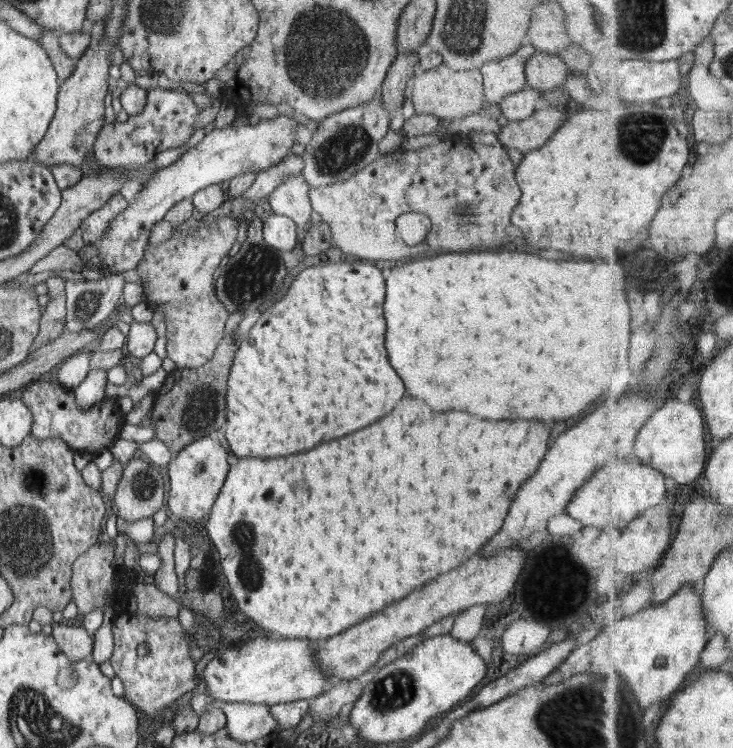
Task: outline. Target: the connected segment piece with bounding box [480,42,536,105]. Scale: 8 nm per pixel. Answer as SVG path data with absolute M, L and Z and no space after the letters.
M528 42L509 56L484 63L480 71L484 84L485 103L500 103L504 97L526 88L525 68L535 48Z

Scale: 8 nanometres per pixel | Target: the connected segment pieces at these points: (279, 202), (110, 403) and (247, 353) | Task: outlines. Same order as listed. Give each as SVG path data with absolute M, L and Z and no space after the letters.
M288 175L280 185L268 195L269 213L288 216L299 229L306 230L312 212L310 186L302 175Z
M35 380L21 394L22 402L32 411L31 437L47 439L60 437L72 450L86 450L96 456L103 448L110 448L118 438L122 437L122 430L126 428L126 415L120 411L117 396L106 396L90 408L76 406L76 396L72 388L60 382Z
M356 260L354 262L338 262L338 264L308 267L296 276L296 282L290 286L288 294L280 302L272 304L260 316L260 320L252 326L248 334L240 338L227 378L227 392L225 395L227 412L224 431L231 450L231 456L272 458L272 456L286 456L286 454L300 452L300 450L310 450L312 446L320 444L320 438L322 438L322 442L328 442L328 440L346 436L350 432L358 430L358 428L370 426L372 422L376 422L378 418L388 414L398 404L398 400L404 396L404 384L402 384L400 376L394 372L394 368L390 366L388 356L386 356L386 348L384 348L386 322L384 322L384 316L382 316L382 304L385 300L385 275L376 266L356 262Z

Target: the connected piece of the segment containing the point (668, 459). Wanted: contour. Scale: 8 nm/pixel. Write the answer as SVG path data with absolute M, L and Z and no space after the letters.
M678 398L669 399L642 429L638 438L638 458L664 471L678 484L692 484L702 478L708 468L708 431L709 422L706 422L706 415L698 404L682 402Z

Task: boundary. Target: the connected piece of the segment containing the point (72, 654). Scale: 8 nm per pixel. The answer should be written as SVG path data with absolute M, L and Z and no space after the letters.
M53 623L53 640L59 649L71 660L90 658L93 651L93 638L84 627L72 624Z

